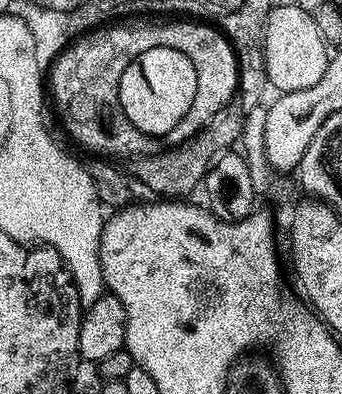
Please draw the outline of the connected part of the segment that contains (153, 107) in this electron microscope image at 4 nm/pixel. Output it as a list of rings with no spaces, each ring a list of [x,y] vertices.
[[[166,47],[144,51],[131,61],[119,80],[119,101],[123,112],[147,135],[165,138],[168,132],[182,127],[185,115],[195,102],[195,66],[186,54]]]

